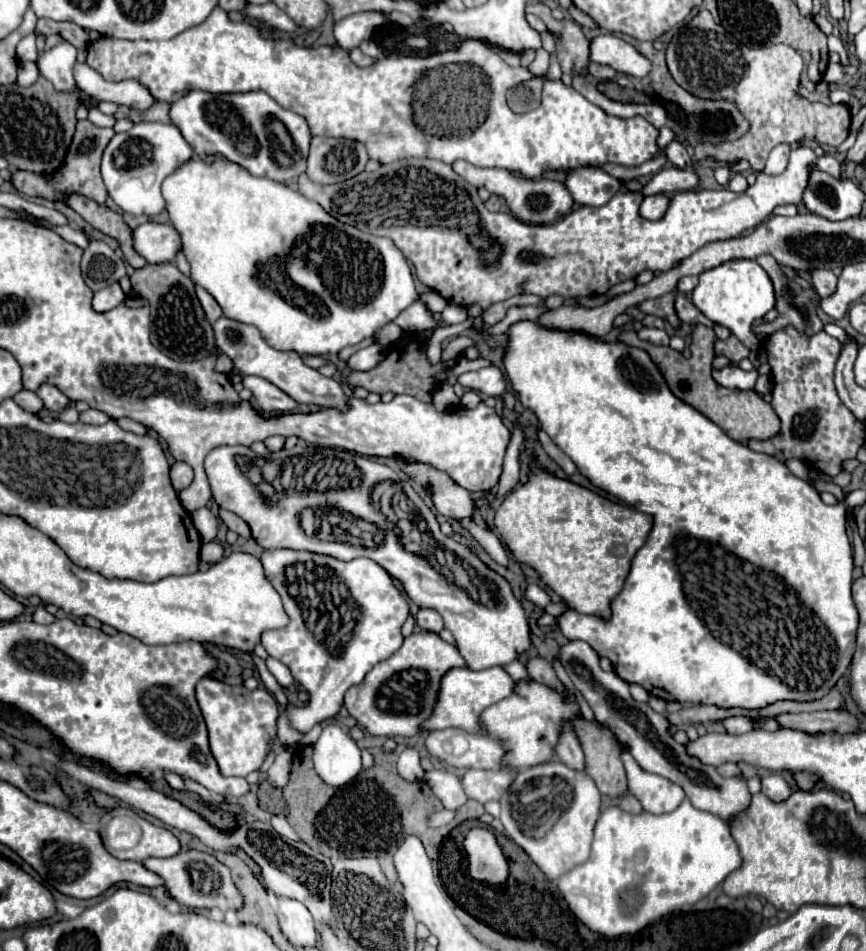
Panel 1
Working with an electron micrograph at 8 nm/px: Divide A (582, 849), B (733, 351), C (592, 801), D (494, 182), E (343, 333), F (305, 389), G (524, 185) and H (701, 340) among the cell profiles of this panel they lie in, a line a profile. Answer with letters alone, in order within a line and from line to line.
A C
B
D G
E
F
H

